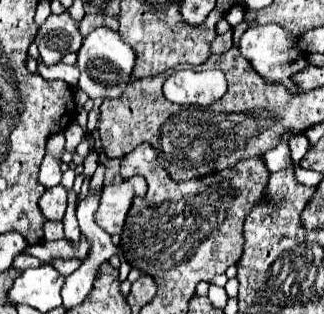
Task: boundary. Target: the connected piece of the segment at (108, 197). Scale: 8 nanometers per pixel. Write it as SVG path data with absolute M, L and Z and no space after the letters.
M132 176L132 180L122 180L120 184L106 186L96 212L96 224L108 234L120 234L132 200L136 196L144 196L146 188L148 186L142 176Z

